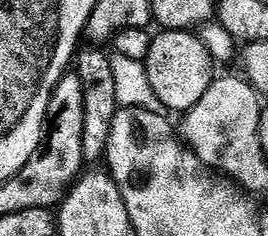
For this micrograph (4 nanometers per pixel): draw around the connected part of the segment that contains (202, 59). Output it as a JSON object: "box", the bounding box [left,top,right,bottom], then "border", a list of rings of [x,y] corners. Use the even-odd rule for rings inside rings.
{"box":[142,30,218,113],"border":[[[161,30],[159,34],[153,37],[152,44],[148,47],[148,56],[143,56],[142,62],[159,101],[162,101],[169,112],[183,113],[202,101],[218,67],[212,60],[210,49],[196,33]]]}

